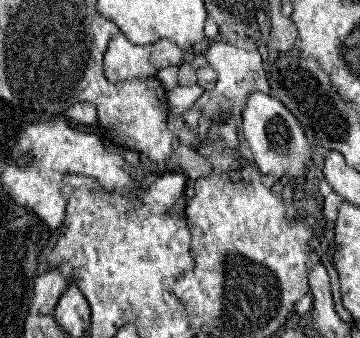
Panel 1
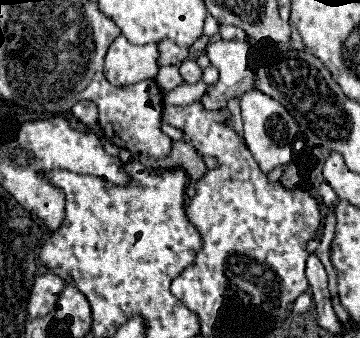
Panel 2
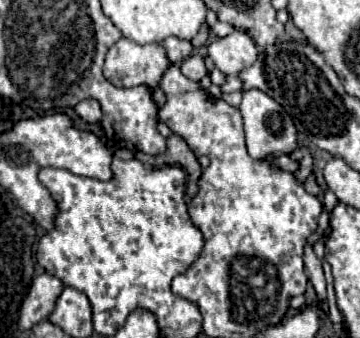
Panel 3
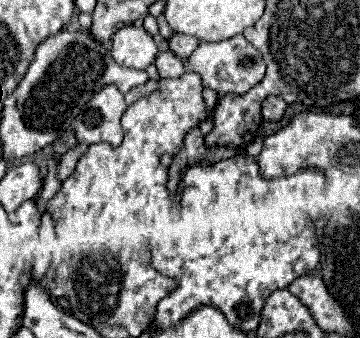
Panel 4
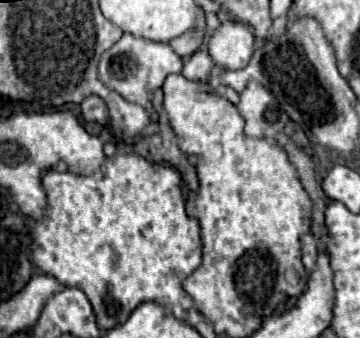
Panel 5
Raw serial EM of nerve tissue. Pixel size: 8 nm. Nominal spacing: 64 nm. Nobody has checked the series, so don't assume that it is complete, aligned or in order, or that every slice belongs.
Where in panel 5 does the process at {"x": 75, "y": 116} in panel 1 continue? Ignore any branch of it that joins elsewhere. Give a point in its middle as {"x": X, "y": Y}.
{"x": 95, "y": 109}

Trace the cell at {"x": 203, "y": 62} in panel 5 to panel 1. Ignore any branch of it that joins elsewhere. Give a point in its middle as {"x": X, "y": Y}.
{"x": 186, "y": 76}

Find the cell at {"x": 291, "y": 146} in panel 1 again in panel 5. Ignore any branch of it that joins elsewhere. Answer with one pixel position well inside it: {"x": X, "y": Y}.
{"x": 264, "y": 118}

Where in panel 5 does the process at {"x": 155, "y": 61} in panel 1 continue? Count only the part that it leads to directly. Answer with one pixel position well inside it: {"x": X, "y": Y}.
{"x": 186, "y": 45}

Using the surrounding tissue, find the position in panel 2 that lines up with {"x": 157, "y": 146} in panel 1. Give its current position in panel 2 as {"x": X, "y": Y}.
{"x": 157, "y": 146}

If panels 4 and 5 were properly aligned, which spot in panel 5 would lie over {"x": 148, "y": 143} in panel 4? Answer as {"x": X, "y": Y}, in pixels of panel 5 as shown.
{"x": 217, "y": 144}

